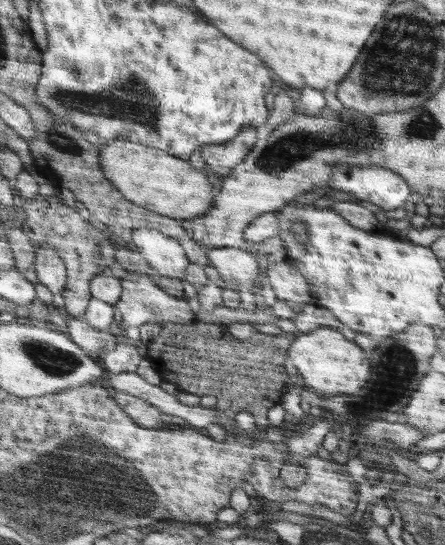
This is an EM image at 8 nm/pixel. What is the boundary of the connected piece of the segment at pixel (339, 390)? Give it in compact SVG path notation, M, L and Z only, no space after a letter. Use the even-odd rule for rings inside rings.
M320 327L308 334L302 334L292 343L288 352L295 368L300 372L304 387L312 388L319 397L357 394L370 377L370 361L366 353L344 339L332 327Z

